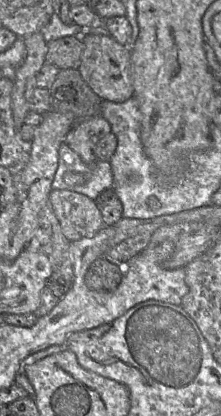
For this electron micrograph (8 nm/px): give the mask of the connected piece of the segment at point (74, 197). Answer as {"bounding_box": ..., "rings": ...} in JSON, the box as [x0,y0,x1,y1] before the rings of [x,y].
{"bounding_box":[49,190,105,242],"rings":[[[52,190],[49,201],[61,231],[69,242],[93,237],[105,226],[96,201],[83,194]]]}

